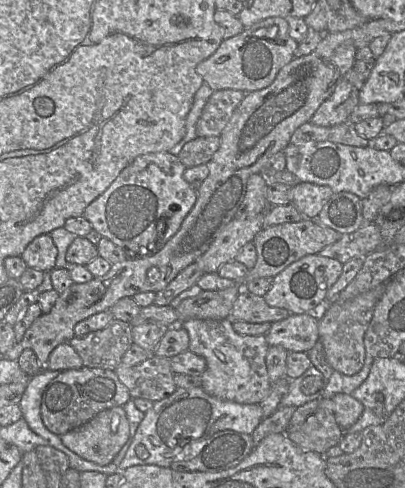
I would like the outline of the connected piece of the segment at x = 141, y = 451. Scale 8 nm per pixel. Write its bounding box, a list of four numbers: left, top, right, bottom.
[120,387,263,472]

